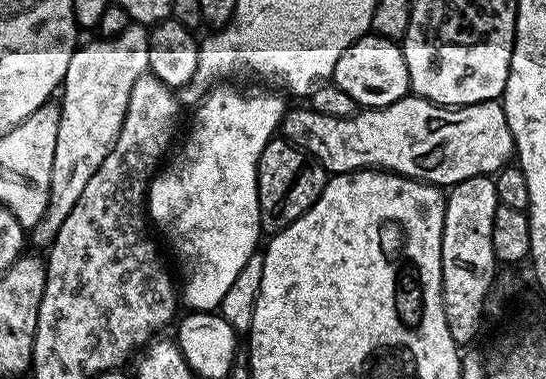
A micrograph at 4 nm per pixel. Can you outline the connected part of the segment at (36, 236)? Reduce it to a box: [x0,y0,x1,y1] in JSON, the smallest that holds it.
[30,24,148,248]

